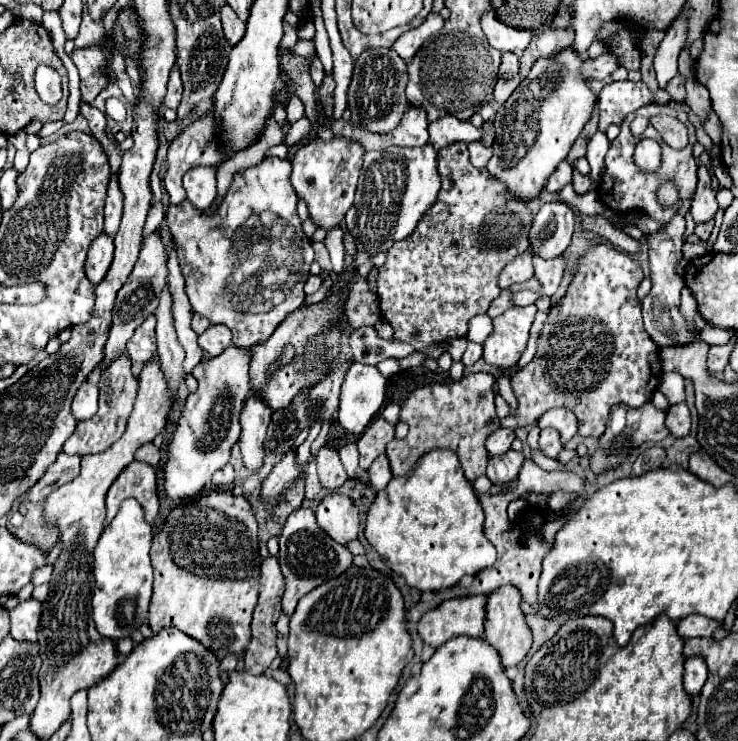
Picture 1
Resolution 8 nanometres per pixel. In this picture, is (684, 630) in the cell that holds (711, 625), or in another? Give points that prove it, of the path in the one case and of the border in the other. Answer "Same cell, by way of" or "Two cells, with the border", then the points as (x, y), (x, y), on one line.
Same cell, by way of (711, 626)

